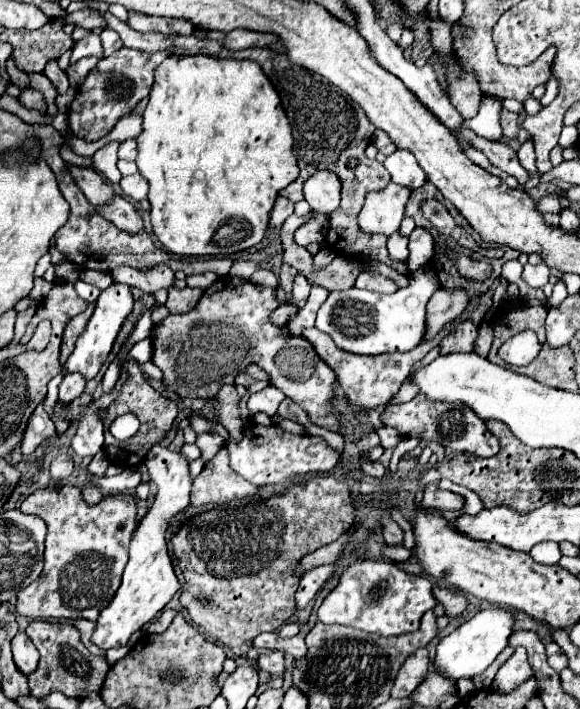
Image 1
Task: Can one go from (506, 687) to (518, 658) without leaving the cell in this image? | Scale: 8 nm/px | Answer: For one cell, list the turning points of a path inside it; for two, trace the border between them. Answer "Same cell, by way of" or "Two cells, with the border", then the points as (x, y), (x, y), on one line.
Same cell, by way of (510, 673)

